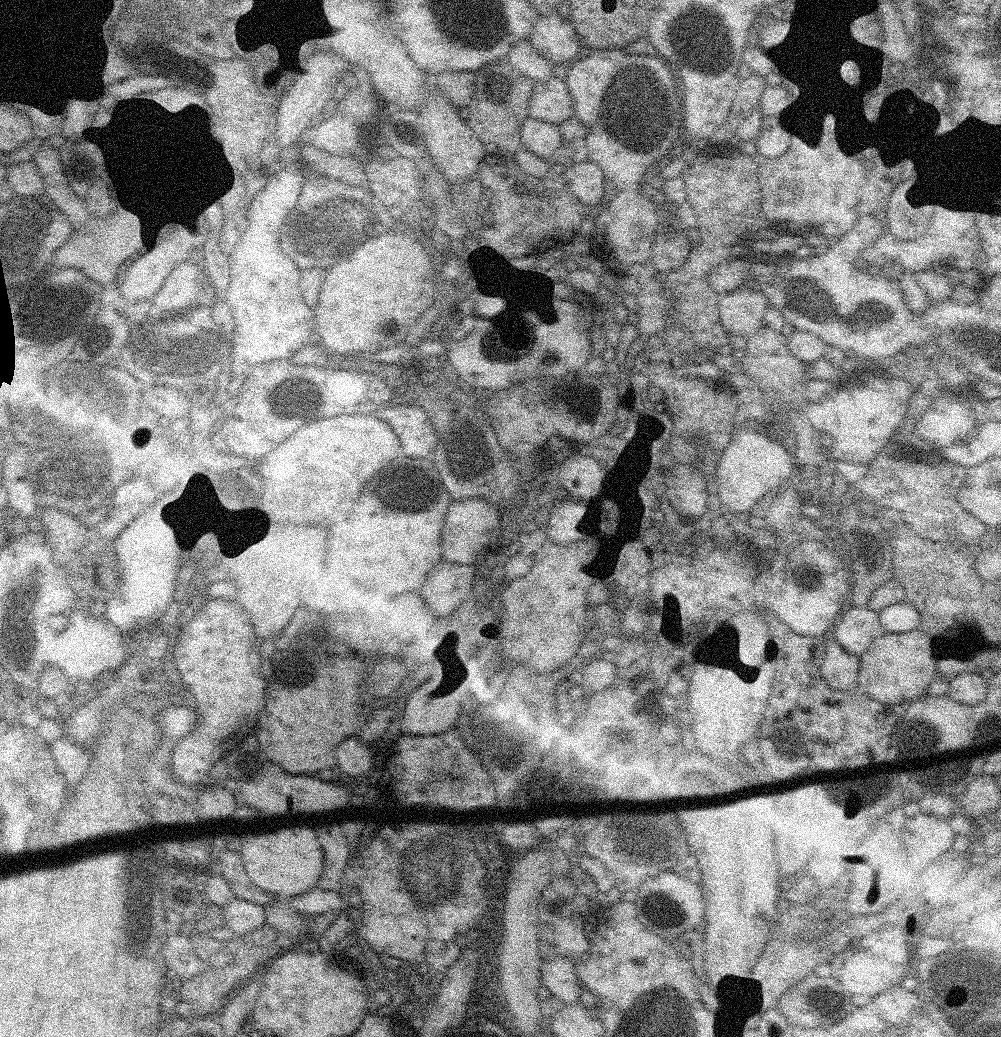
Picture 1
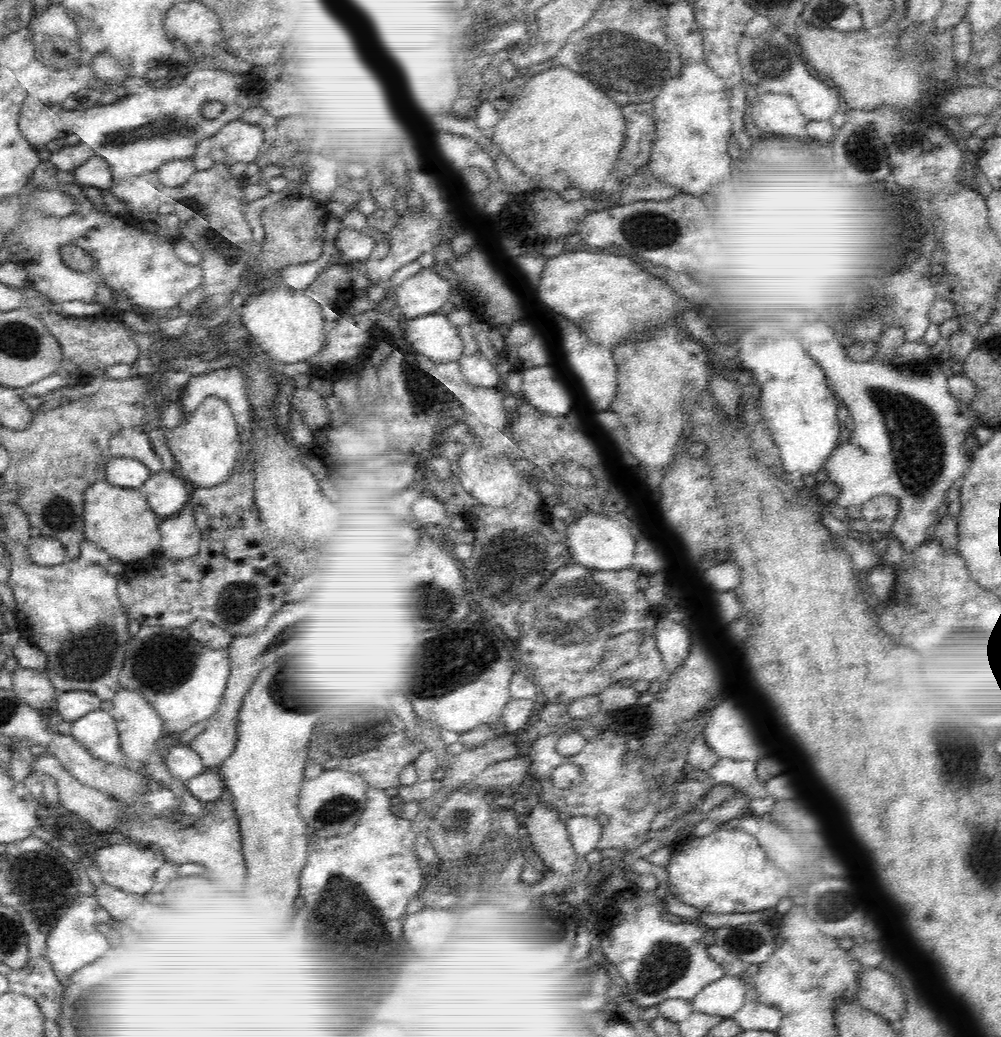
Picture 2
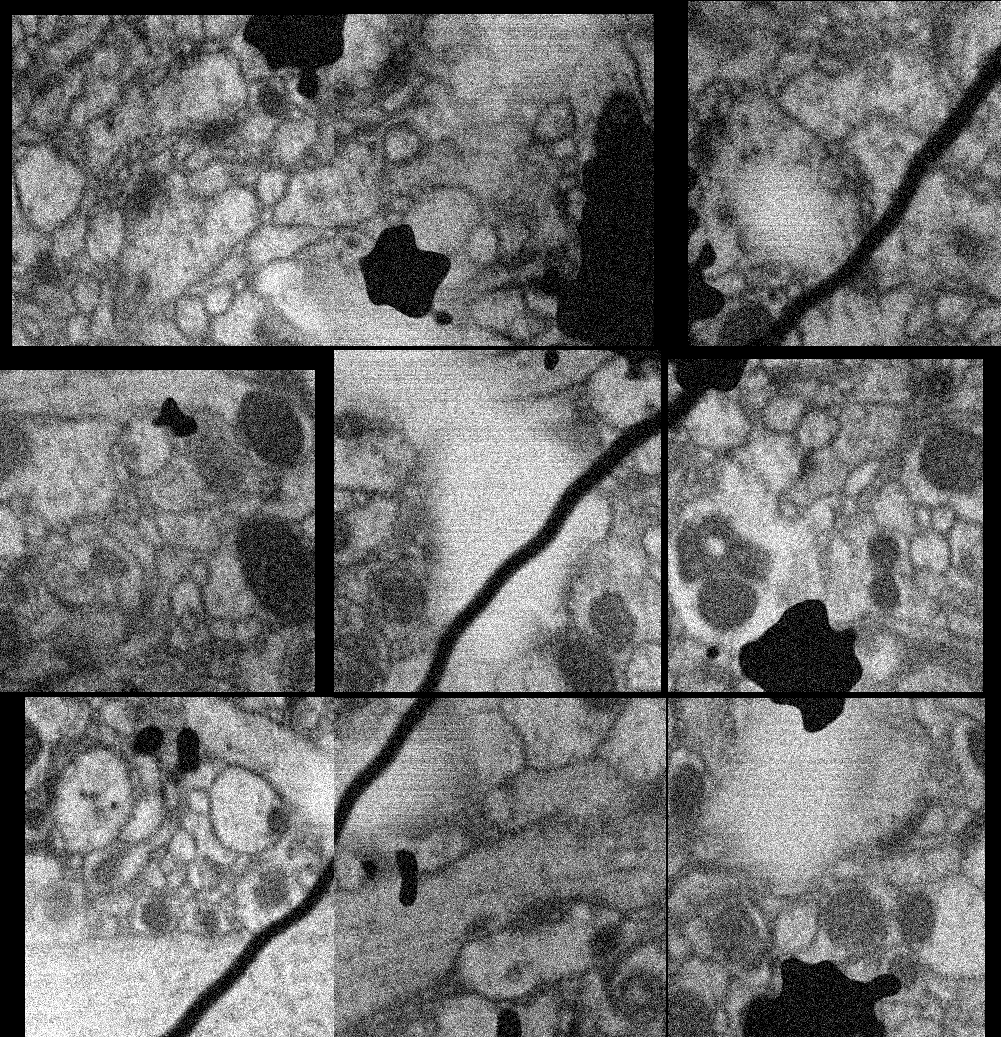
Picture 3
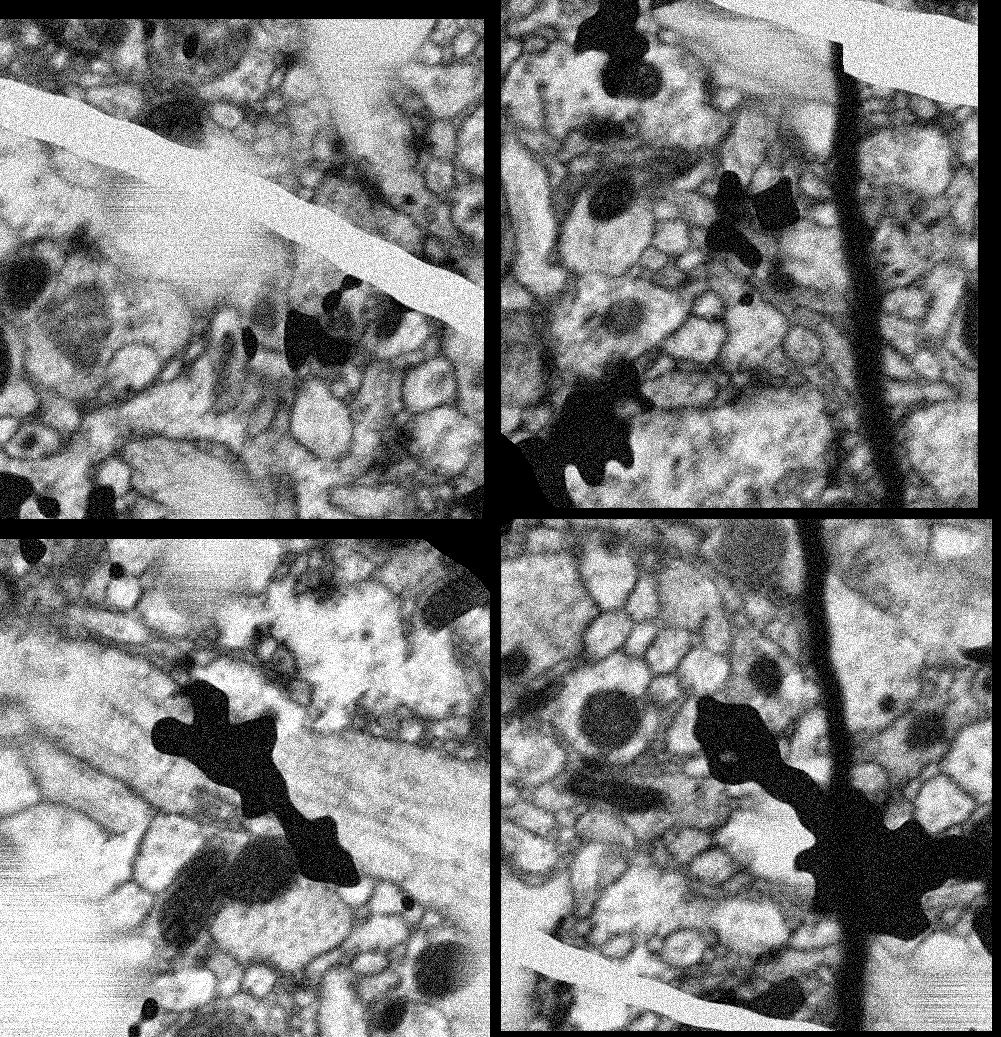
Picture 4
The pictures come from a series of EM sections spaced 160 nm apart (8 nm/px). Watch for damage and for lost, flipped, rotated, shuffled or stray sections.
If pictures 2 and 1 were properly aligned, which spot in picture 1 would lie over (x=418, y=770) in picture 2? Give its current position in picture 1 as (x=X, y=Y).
(x=590, y=875)

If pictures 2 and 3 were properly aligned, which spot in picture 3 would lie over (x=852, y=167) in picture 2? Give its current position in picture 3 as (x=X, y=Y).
(x=741, y=1002)

